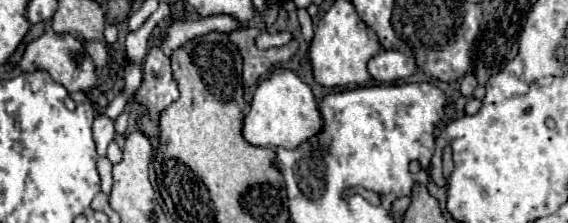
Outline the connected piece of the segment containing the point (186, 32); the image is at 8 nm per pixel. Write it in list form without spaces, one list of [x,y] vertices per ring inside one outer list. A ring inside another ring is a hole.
[[[208,16],[208,18],[182,18],[182,20],[174,20],[166,34],[162,36],[162,52],[166,56],[170,56],[172,50],[176,50],[176,46],[182,46],[186,40],[192,40],[196,36],[204,36],[208,32],[234,32],[238,30],[242,24],[238,20],[234,20],[232,16]]]

